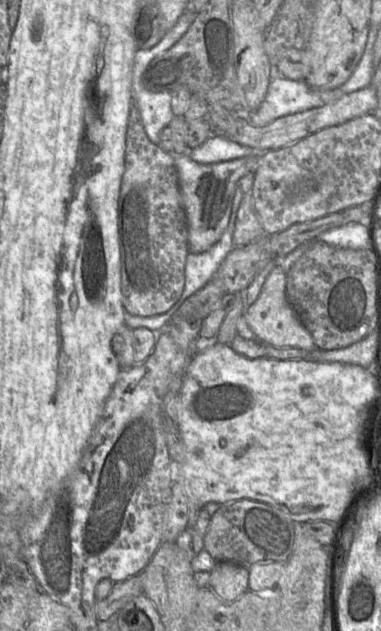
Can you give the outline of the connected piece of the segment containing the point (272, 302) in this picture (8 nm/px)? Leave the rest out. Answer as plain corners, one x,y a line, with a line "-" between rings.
275,265
268,274
257,300
245,308
243,315
255,338
263,344
313,351
316,348
313,338
287,299
286,279
287,274
279,265

